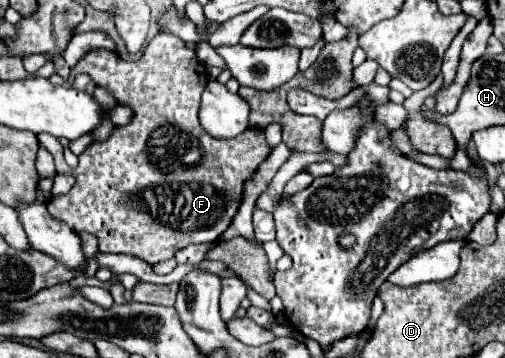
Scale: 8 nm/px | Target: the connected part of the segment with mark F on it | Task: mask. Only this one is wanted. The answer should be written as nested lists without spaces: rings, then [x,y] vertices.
[[[165,31],[157,33],[155,39],[147,43],[143,55],[141,55],[137,61],[123,61],[119,55],[115,55],[115,53],[111,53],[111,51],[95,49],[95,51],[89,51],[89,53],[77,63],[77,67],[73,67],[73,71],[71,71],[69,76],[69,85],[73,83],[73,79],[75,79],[77,73],[89,73],[91,79],[93,79],[97,85],[107,87],[107,89],[115,95],[115,99],[117,99],[119,103],[129,105],[129,107],[133,109],[133,119],[131,119],[131,123],[125,125],[125,127],[115,127],[115,131],[111,133],[111,137],[109,137],[105,143],[91,143],[91,145],[79,155],[79,165],[77,165],[75,169],[69,169],[69,167],[67,167],[63,155],[64,147],[53,135],[45,135],[45,133],[39,135],[41,145],[53,155],[56,173],[73,173],[73,175],[77,177],[75,187],[73,187],[67,195],[53,197],[53,199],[47,203],[49,213],[51,213],[55,219],[65,221],[65,223],[67,223],[73,231],[77,231],[77,233],[79,233],[79,231],[93,233],[93,235],[99,239],[99,249],[101,249],[101,253],[129,253],[129,255],[135,255],[135,257],[147,261],[149,265],[161,263],[161,261],[165,261],[165,259],[171,259],[179,249],[183,249],[183,247],[187,247],[187,245],[217,241],[217,239],[225,233],[225,229],[231,225],[231,221],[233,221],[233,217],[235,217],[235,213],[237,213],[237,209],[239,209],[239,205],[241,205],[245,181],[249,181],[249,179],[253,177],[253,173],[257,171],[259,163],[263,163],[272,151],[272,147],[266,142],[263,129],[249,127],[245,133],[241,133],[241,135],[237,135],[237,137],[233,137],[233,139],[213,139],[211,135],[207,135],[207,133],[203,131],[201,123],[199,123],[199,117],[197,117],[197,113],[199,113],[199,103],[201,103],[201,93],[205,91],[207,81],[209,81],[207,71],[205,71],[205,67],[199,63],[195,51],[187,49],[185,43],[183,43],[177,35],[171,35],[171,33],[165,33]]]

